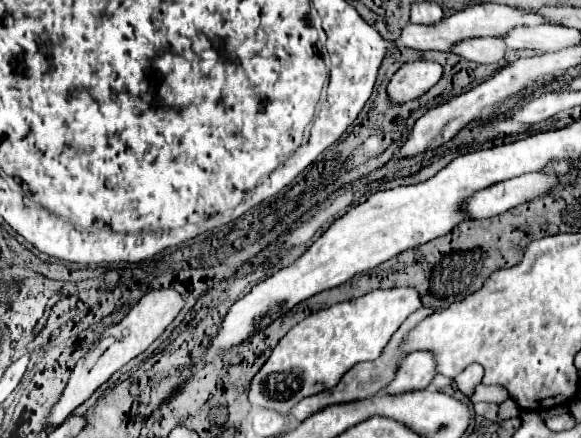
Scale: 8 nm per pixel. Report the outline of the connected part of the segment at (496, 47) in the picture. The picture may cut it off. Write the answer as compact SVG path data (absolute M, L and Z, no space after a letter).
M482 37L482 39L468 39L460 41L452 47L452 53L476 61L476 63L502 63L506 61L506 51L508 47L504 45L502 39L494 37Z

